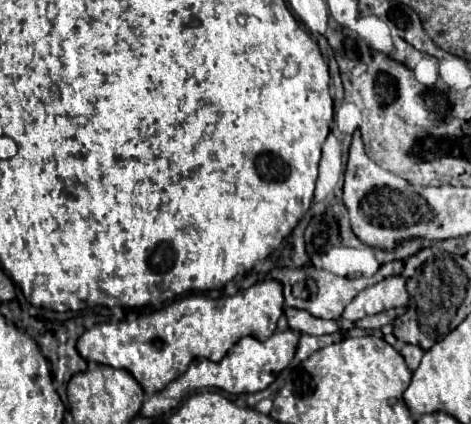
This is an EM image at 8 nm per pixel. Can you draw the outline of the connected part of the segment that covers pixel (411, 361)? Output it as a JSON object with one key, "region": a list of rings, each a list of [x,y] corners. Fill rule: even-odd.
{"region":[[[405,344],[403,350],[401,350],[403,358],[405,358],[405,364],[409,370],[415,370],[421,362],[421,356],[423,356],[423,348],[421,346],[413,346],[413,344]]]}

